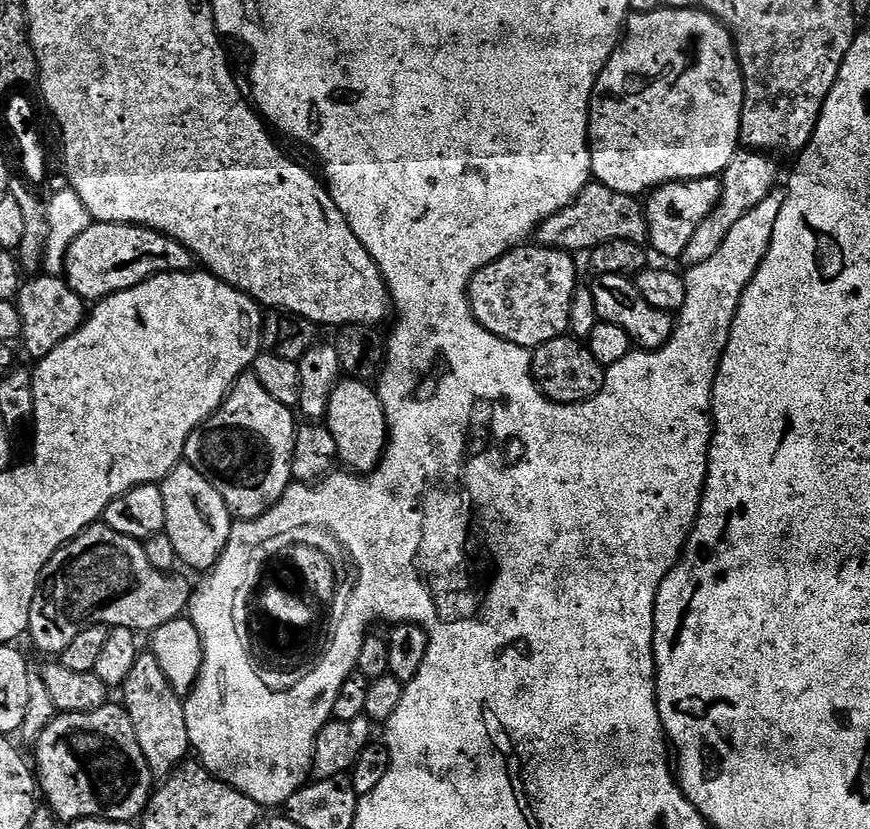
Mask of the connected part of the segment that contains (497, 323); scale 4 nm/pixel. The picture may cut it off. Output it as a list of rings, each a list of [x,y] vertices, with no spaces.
[[[513,247],[497,255],[496,261],[487,264],[483,270],[476,273],[476,279],[468,281],[468,301],[474,318],[483,328],[490,330],[490,334],[506,342],[514,342],[514,346],[519,348],[531,350],[568,332],[570,306],[578,281],[576,281],[576,264],[572,261],[575,260],[573,253],[564,252],[560,248],[520,247]]]

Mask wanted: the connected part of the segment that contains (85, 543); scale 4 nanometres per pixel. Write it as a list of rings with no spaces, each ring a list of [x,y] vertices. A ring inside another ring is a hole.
[[[102,522],[92,524],[46,562],[30,606],[27,635],[38,651],[58,654],[89,624],[151,634],[188,611],[194,588],[176,575],[150,566],[141,541],[126,538]]]

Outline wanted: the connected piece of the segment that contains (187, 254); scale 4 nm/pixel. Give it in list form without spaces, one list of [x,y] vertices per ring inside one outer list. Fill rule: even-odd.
[[[92,222],[89,223],[86,230],[82,230],[82,234],[78,234],[78,238],[74,238],[74,242],[70,242],[70,250],[64,259],[62,278],[70,286],[70,290],[74,290],[74,294],[78,294],[86,302],[99,302],[107,298],[107,296],[118,294],[122,290],[130,290],[134,286],[146,282],[152,276],[161,276],[167,272],[191,272],[197,267],[197,264],[198,261],[196,257],[192,255],[190,250],[186,250],[186,246],[182,246],[176,240],[171,240],[168,236],[163,236],[160,232],[154,231],[153,228],[140,228],[136,224],[102,224],[99,222]]]

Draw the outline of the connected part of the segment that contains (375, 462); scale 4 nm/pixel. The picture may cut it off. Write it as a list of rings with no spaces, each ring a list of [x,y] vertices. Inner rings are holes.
[[[341,378],[337,381],[328,399],[326,427],[328,427],[334,438],[339,463],[349,473],[367,474],[373,472],[380,465],[380,459],[384,457],[384,448],[388,445],[388,423],[386,422],[384,407],[380,401],[379,391],[371,383],[351,378]]]

